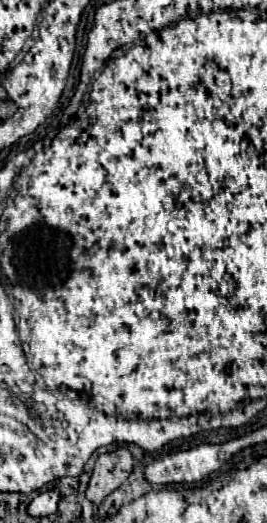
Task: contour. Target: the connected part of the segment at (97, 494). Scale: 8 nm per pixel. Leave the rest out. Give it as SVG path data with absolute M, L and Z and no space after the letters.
M125 447L99 455L87 487L87 499L93 503L101 503L111 491L115 491L129 477L131 469L133 457Z

